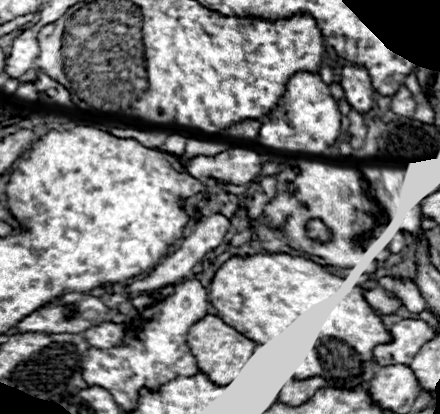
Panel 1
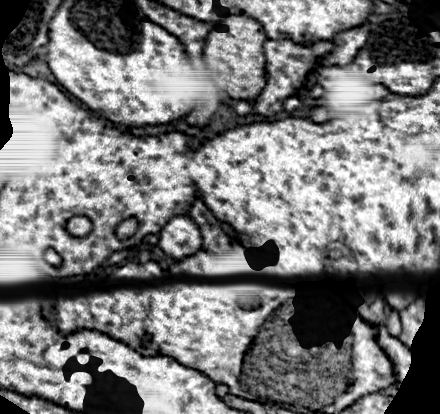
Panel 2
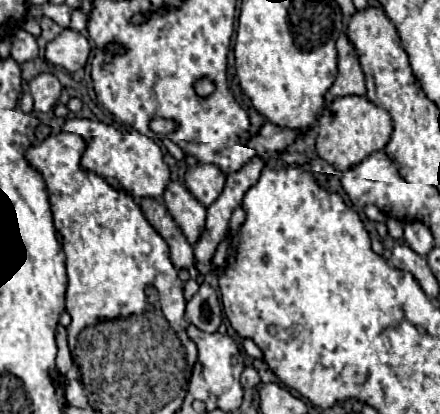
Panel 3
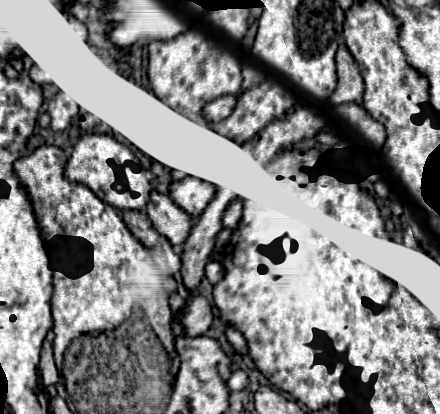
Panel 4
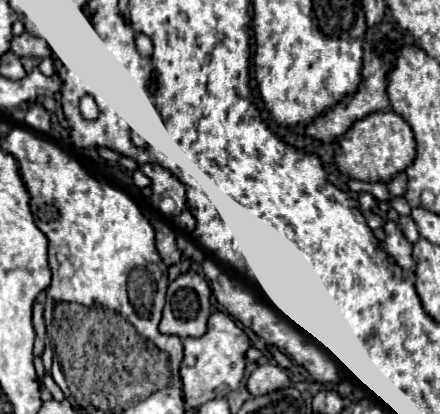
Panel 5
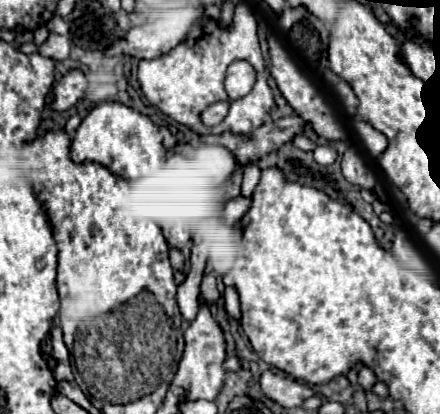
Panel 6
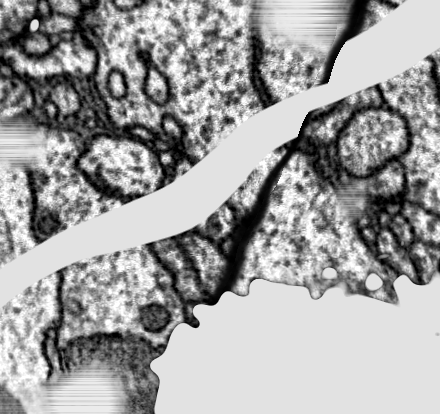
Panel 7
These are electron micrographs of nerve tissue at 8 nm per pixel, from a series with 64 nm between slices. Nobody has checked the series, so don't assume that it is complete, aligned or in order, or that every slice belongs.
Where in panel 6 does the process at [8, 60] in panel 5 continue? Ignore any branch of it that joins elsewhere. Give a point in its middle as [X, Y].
[58, 47]

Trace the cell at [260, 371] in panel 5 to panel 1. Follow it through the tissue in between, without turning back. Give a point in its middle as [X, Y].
[3, 152]

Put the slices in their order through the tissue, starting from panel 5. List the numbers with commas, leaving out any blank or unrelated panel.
5, 7, 2, 3, 4, 6, 1

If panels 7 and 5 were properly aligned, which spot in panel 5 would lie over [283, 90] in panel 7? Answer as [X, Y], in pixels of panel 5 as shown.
[277, 100]

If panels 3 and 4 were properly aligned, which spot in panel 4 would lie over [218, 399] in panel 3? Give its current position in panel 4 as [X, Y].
[205, 408]

